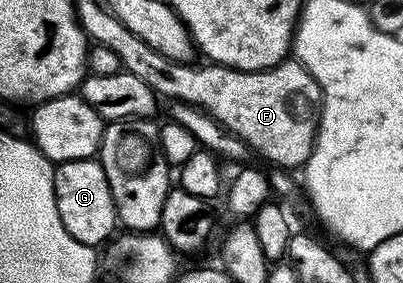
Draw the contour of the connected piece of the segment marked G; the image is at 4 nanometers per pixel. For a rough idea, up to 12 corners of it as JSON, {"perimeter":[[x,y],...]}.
{"perimeter":[[97,158],[53,172],[59,220],[97,248],[119,226]]}

